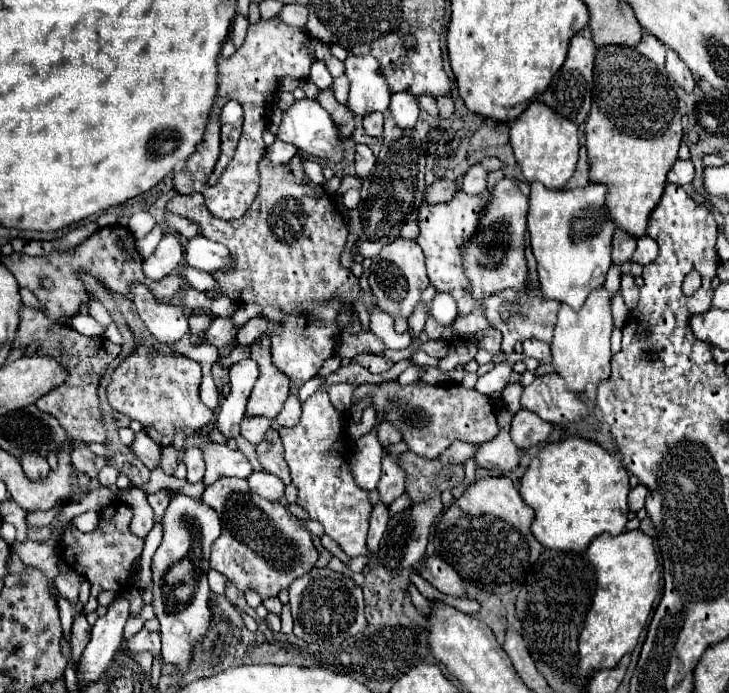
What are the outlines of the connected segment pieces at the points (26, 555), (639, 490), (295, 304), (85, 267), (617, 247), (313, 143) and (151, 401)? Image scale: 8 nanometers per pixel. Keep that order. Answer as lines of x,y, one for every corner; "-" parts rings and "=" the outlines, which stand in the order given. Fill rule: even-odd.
26,540
22,544
14,542
12,546
20,560
25,565
34,566
34,568
40,568
44,578
48,580
48,586
50,586
50,594
56,598
58,596
58,590
54,586
54,578
58,574
58,568
56,568
56,562
58,562
58,548
52,540
44,542
44,544
38,544
38,542
32,542
32,540
=
638,484
636,488
632,488
630,496
628,496
628,508
634,510
634,512
638,512
640,508
644,508
646,494
648,494
648,488
644,484
=
294,156
286,164
272,164
268,158
260,162
260,192
256,200
252,202
250,210
238,218
238,220
220,220
212,216
204,204
202,194
188,194
188,196
174,196
168,202
168,210
172,214
184,216
202,228
202,236
226,244
226,248
232,254
234,268
230,272
216,272
216,280
222,286
218,292
208,292
210,298
214,296
228,296
236,304
246,302
258,302
262,306
262,312
266,318
272,318
276,322
282,322
284,330
282,334
272,334
272,362
290,378
292,386
302,386
306,380
314,378
318,370
322,368
324,360
328,360
334,354
334,346
338,340
338,326
336,316
338,308
344,304
352,304
354,298
366,304
366,308
372,308
374,296
364,296
358,284
358,278
340,264
342,248
348,240
348,228
342,222
342,216
324,192
324,188
316,186
304,172
302,158
=
120,224
100,228
96,234
92,234
86,242
82,242
72,252
64,252
64,254
54,252
50,256
42,256
42,258
34,258
34,260
14,254
10,258
2,258
2,264
6,264
10,268
10,272
18,280
20,288
28,288
36,294
36,298
46,308
46,316
50,320
56,320
60,316
74,316
74,314
78,314
80,304
90,302
92,294
86,290
84,282
80,282
80,274
94,276
108,290
122,294
128,300
132,300
132,296
130,296
132,284
144,284
152,292
152,296
160,302
168,302
174,296
178,296
182,290
182,284
184,284
184,276
180,274
180,270
174,270
170,276
166,276
162,280
146,280
146,276
142,272
142,256
136,250
136,240
134,240
132,232
-
42,280
50,280
52,284
44,286
=
616,228
614,232
614,246
612,246
612,262
624,264
632,258
636,250
636,236
630,236
628,232
622,232
622,228
=
298,100
294,106
290,106
280,122
280,128
276,132
276,138
288,144
294,144
298,150
312,158
320,160
330,160
330,162
342,162
344,160
344,148
342,148
342,138
338,138
338,128
330,114
316,102
316,100
=
138,342
134,354
128,356
112,374
108,384
108,400
114,410
138,420
156,444
168,446
172,444
174,434
198,434
214,418
214,412
200,400
200,380
202,372
196,360
186,356
164,356

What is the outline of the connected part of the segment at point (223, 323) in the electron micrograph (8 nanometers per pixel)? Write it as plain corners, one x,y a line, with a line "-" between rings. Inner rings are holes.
214,318
210,328
204,334
204,340
208,344
214,344
216,348
224,348
230,344
230,350
232,350
238,344
236,334
238,334
238,330
234,328
230,318

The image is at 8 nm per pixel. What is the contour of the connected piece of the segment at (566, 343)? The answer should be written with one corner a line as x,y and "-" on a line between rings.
598,288
590,292
586,304
578,312
568,308
568,304
562,304
558,310
558,322
552,340
552,364
556,372
566,380
566,386
576,394
582,394
586,384
598,384
610,376
610,298
612,294
606,288

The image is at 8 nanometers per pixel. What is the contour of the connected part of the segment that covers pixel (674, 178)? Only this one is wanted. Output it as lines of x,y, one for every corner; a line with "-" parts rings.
676,160
668,172
668,182
686,186
694,180
694,164
690,160

